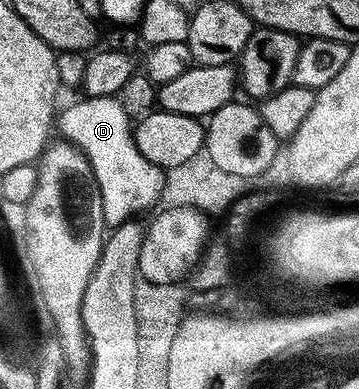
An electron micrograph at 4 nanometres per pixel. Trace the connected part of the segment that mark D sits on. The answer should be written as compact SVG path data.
M85 97L68 107L58 118L63 136L76 145L93 169L102 199L103 223L115 228L136 213L158 204L162 197L164 170L140 154L133 138L131 118L117 97Z

